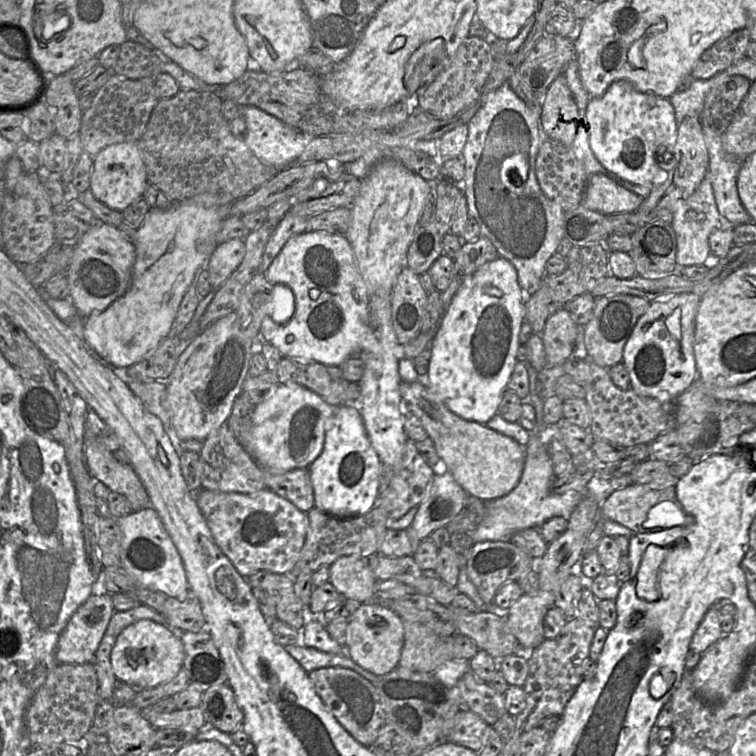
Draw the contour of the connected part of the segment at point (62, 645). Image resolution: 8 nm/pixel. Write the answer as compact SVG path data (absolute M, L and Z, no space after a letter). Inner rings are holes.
M112 594L91 595L75 611L59 636L55 650L58 664L94 664L95 653L114 612Z

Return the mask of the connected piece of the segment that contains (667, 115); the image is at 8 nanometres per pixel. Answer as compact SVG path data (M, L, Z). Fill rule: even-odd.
M627 80L613 82L602 96L591 97L586 108L590 147L599 162L610 172L634 184L661 184L667 178L664 163L675 167L673 146L678 123L675 110L664 97L637 90Z

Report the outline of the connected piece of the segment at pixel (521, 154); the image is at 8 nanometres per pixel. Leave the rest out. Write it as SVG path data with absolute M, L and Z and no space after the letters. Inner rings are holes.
M508 83L502 85L497 90L488 95L487 100L483 106L476 112L476 114L468 122L468 135L465 143L462 158L464 160L465 176L461 184L456 184L461 192L466 197L468 205L469 217L476 219L480 226L480 234L488 238L496 248L499 257L507 259L515 267L518 274L518 284L522 288L525 295L531 295L542 286L542 280L546 275L546 263L548 259L556 253L557 246L564 238L564 215L565 211L559 204L547 198L542 192L536 177L536 157L539 150L540 143L543 139L541 135L541 127L539 122L539 115L535 114L525 102L519 98L511 89Z

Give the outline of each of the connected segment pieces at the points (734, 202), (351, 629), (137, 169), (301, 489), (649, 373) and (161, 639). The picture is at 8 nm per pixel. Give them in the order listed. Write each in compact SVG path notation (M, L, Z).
M705 131L704 138L709 155L709 179L719 213L733 225L754 223L738 194L741 163L725 152L722 135Z
M360 604L352 606L347 621L345 653L356 664L375 675L384 675L398 667L404 645L404 627L397 614L378 604Z
M122 142L103 148L94 158L89 189L94 197L107 207L122 212L134 201L143 198L148 184L146 165L137 142Z
M262 467L266 489L291 502L307 513L315 507L314 492L308 469L289 471L269 470Z
M689 292L652 301L638 319L624 346L622 359L629 374L630 388L637 394L659 401L674 401L698 378L693 345L700 298Z
M149 619L136 621L122 630L111 651L117 680L136 689L153 688L173 679L183 667L184 648L171 627Z

